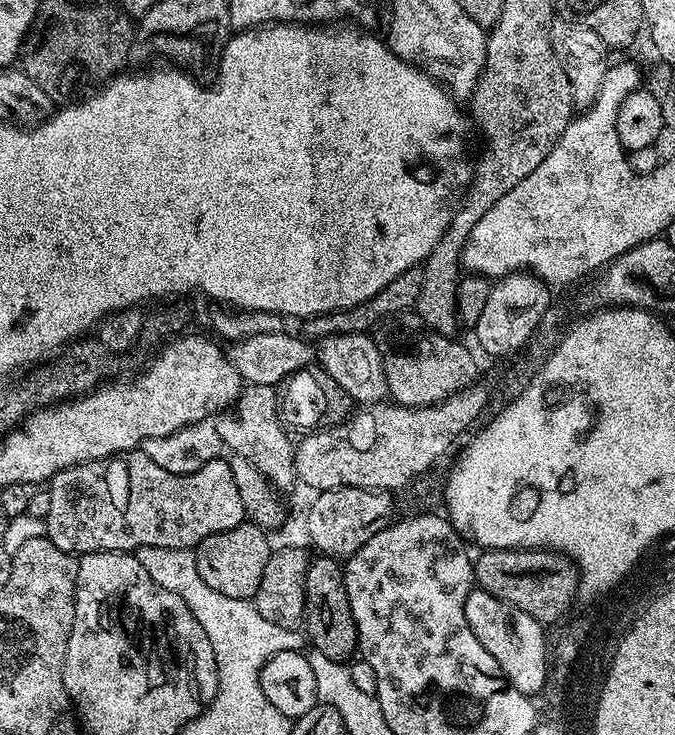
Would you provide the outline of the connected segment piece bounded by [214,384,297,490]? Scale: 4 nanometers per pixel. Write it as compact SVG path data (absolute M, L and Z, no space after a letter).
M248 384L243 389L242 399L235 411L217 415L214 423L229 453L246 458L246 462L255 466L277 490L285 490L297 483L296 450L294 440L287 436L289 433L281 423L280 401L275 387Z

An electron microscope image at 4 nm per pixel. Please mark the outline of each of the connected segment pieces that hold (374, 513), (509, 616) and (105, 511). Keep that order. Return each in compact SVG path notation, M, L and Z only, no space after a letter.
M333 488L317 497L308 508L308 536L312 539L311 547L326 556L352 556L394 520L388 492L372 492L369 488Z
M473 587L472 593L466 598L466 622L470 622L474 638L478 638L482 646L486 646L486 650L494 658L494 662L498 662L502 674L511 682L514 690L529 698L542 692L548 672L545 625L530 618L530 614L494 598L494 594L486 594L477 587Z
M143 450L122 452L106 460L91 460L75 464L53 476L47 485L50 494L50 514L46 521L46 535L58 546L58 550L83 554L86 552L131 552L142 546L162 548L191 548L210 538L210 534L222 534L222 530L234 530L245 523L242 498L234 482L231 463L221 458L206 462L202 470L179 476L162 470L146 458Z

